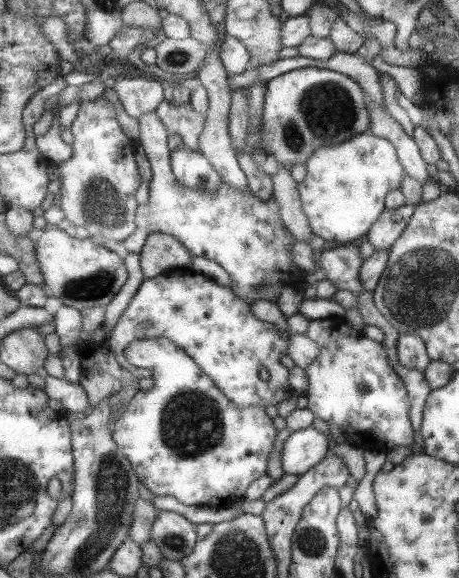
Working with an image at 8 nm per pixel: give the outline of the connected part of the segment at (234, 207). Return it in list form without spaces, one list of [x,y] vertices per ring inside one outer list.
[[[159,112],[145,114],[140,124],[141,143],[152,162],[154,181],[149,204],[139,208],[139,229],[124,242],[129,252],[142,254],[149,236],[163,232],[181,239],[193,256],[221,263],[233,275],[233,290],[249,303],[259,299],[279,302],[285,286],[307,288],[307,274],[293,261],[297,237],[285,225],[276,195],[269,202],[263,202],[251,189],[241,192],[225,183],[217,194],[184,187],[174,173],[170,129]]]

